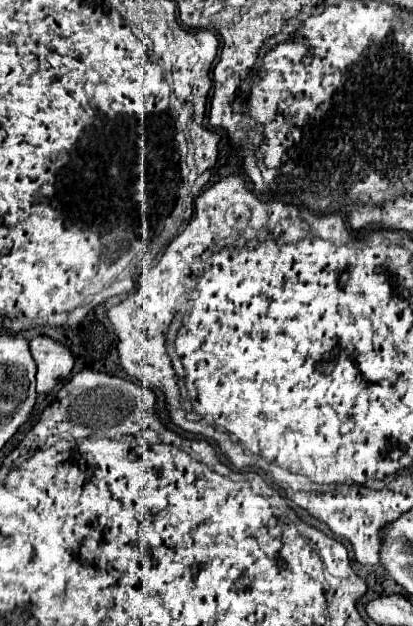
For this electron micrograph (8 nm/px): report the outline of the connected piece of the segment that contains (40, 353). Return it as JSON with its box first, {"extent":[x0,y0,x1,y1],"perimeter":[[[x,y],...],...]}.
{"extent":[29,336,73,392],"perimeter":[[[37,336],[29,342],[37,362],[37,392],[49,392],[59,382],[65,382],[73,370],[73,356],[67,346],[49,336]]]}

